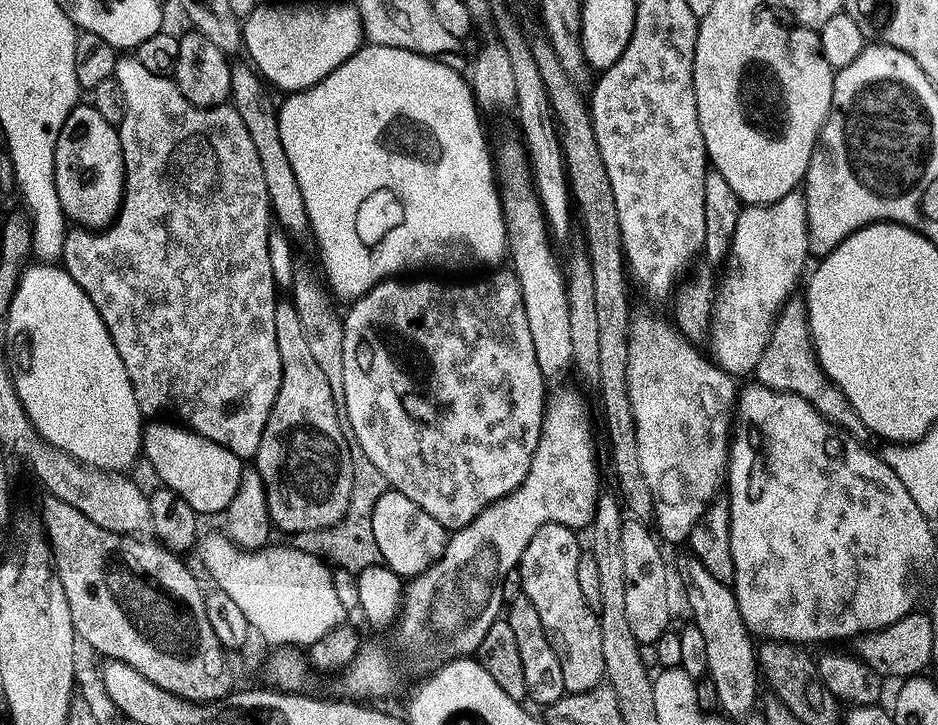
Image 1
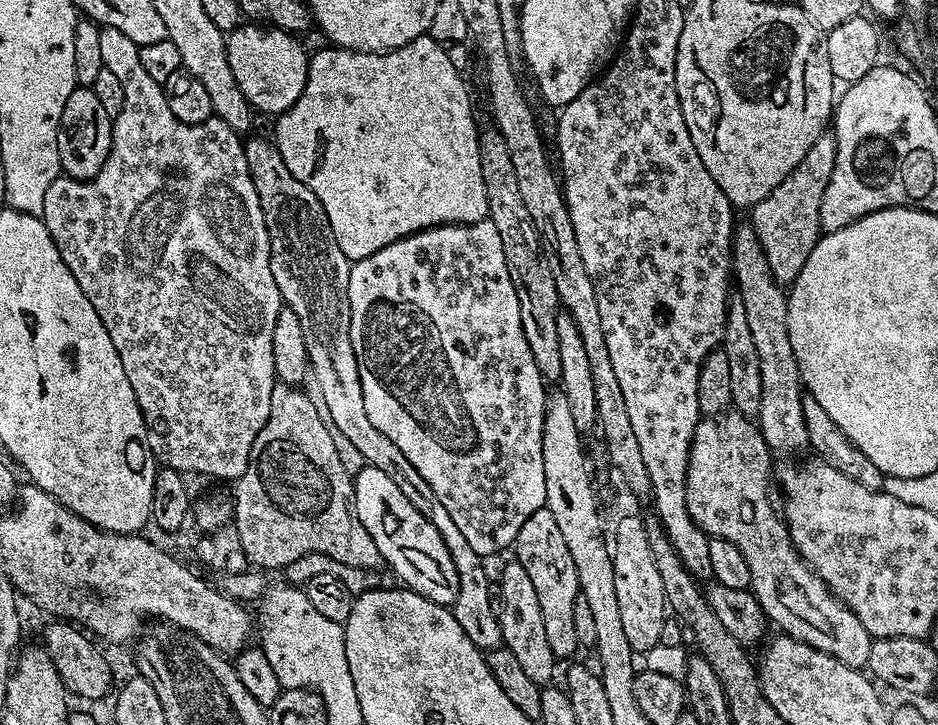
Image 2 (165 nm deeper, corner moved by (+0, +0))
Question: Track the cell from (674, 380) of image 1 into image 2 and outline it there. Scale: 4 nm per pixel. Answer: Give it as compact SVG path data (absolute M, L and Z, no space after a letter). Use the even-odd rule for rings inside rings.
M729 411L720 419L701 419L688 450L688 512L709 537L729 540L738 546L746 566L750 566L750 591L758 598L764 615L781 628L783 635L814 646L814 650L838 658L846 666L863 669L874 638L860 619L832 595L792 545L788 525L781 513L772 509L772 496L768 493L771 455L759 427L737 411Z

